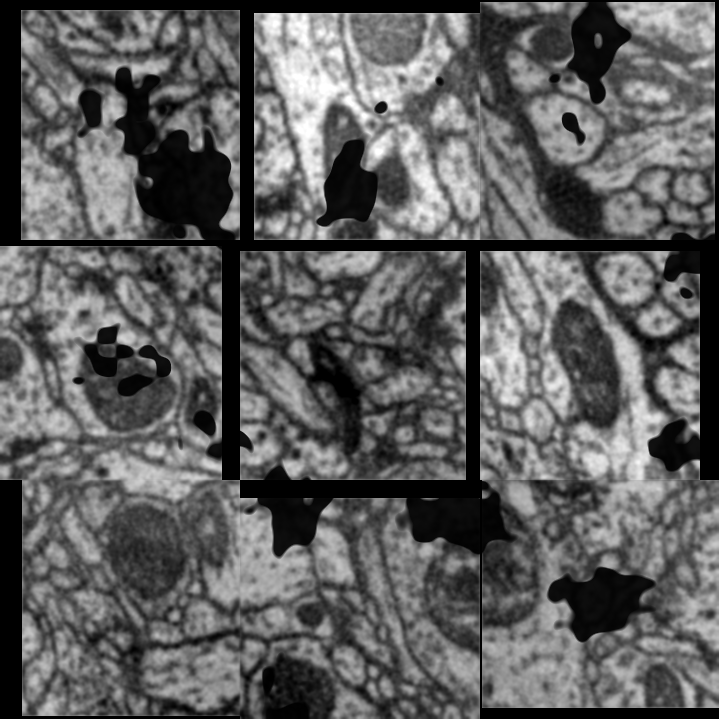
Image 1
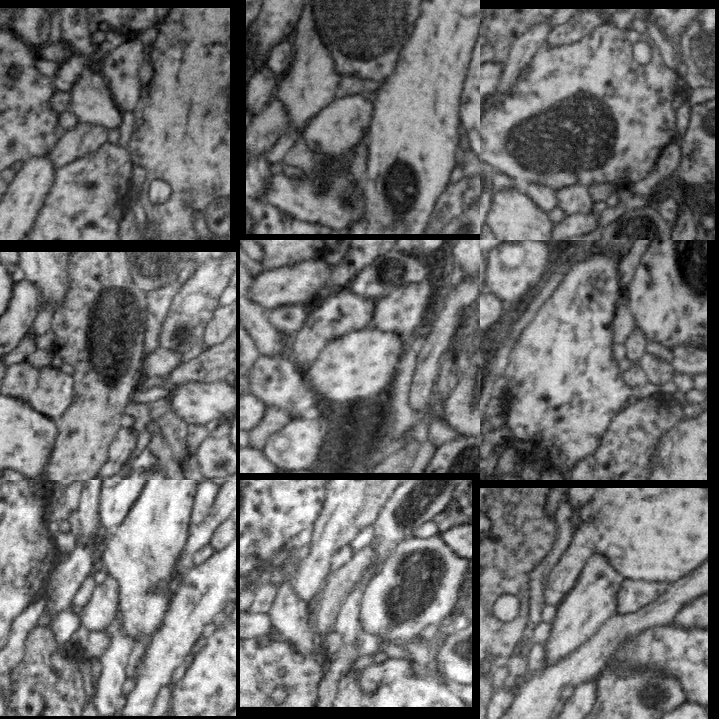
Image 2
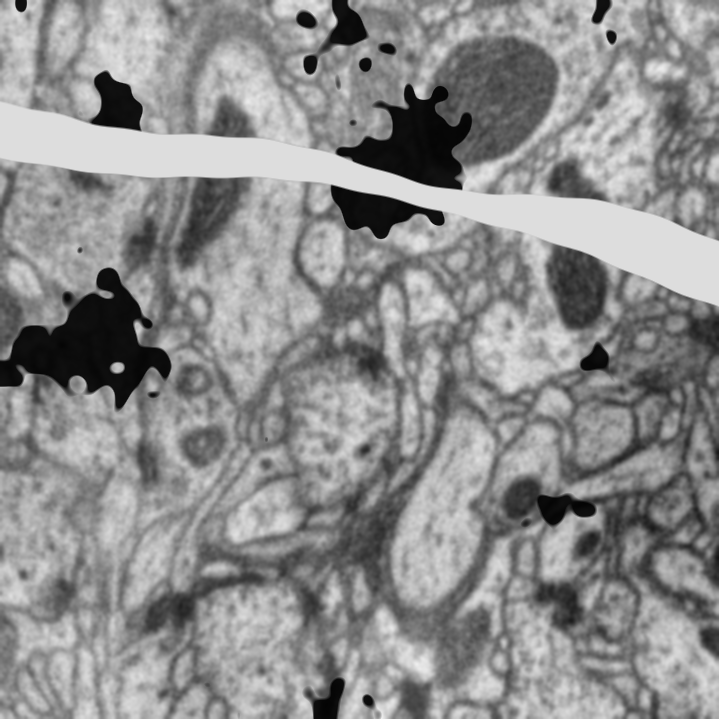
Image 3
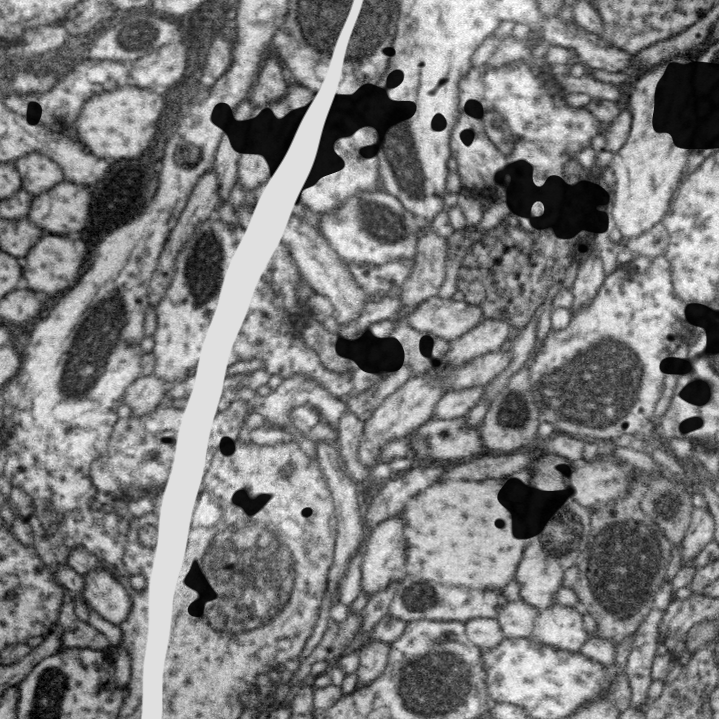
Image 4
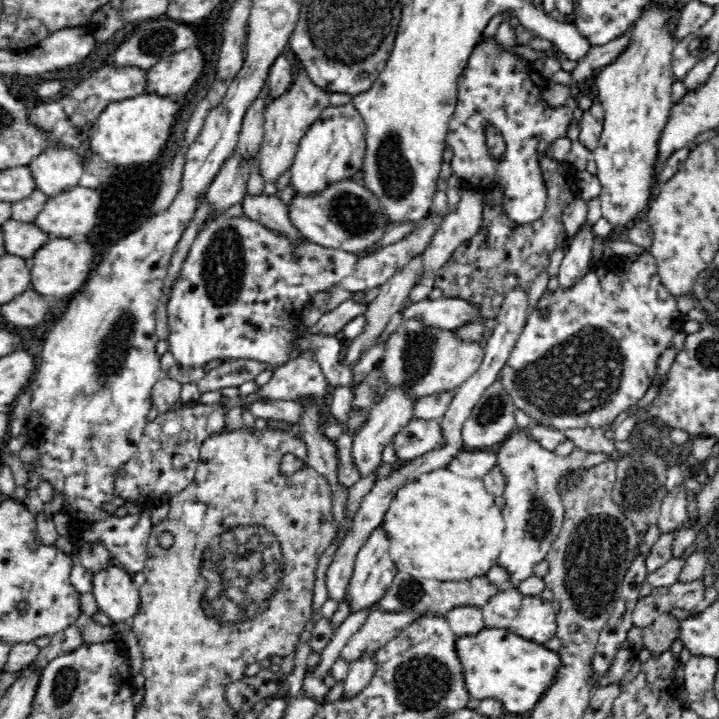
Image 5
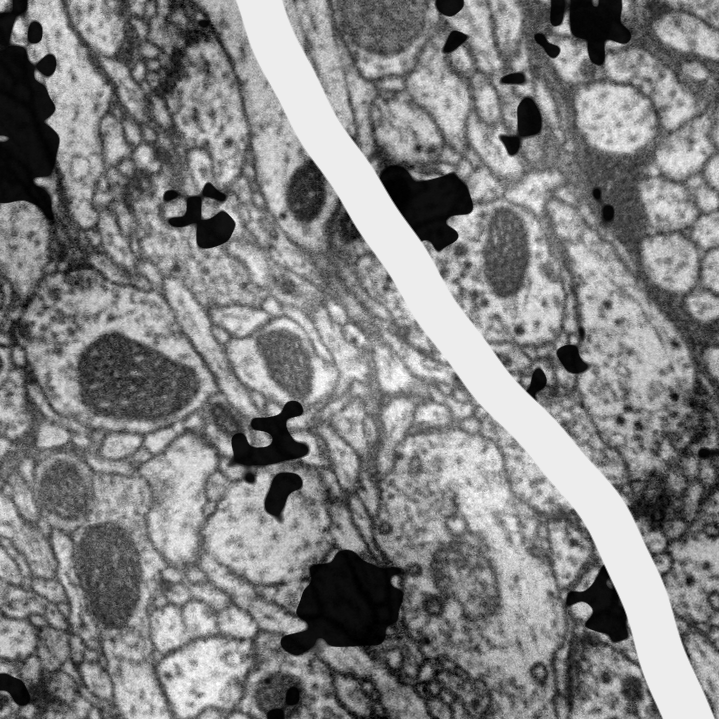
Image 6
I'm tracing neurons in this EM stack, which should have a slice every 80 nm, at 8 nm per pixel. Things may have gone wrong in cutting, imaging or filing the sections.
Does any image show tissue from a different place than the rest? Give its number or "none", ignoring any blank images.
3

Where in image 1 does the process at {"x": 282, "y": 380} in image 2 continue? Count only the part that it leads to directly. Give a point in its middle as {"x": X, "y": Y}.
{"x": 656, "y": 184}

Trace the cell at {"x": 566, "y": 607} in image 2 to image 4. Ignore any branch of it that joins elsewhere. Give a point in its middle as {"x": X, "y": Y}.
{"x": 384, "y": 555}

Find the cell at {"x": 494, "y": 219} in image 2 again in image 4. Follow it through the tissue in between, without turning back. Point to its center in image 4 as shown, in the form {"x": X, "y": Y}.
{"x": 557, "y": 523}

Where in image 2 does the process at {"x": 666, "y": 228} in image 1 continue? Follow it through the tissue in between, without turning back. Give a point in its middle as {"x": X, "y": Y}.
{"x": 249, "y": 465}

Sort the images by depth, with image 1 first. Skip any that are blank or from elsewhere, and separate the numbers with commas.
1, 4, 5, 6, 2

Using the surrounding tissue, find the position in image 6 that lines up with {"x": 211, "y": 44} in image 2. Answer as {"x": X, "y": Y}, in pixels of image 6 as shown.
{"x": 482, "y": 525}

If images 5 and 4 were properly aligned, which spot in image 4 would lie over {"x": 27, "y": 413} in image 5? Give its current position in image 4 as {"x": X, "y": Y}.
{"x": 0, "y": 405}

